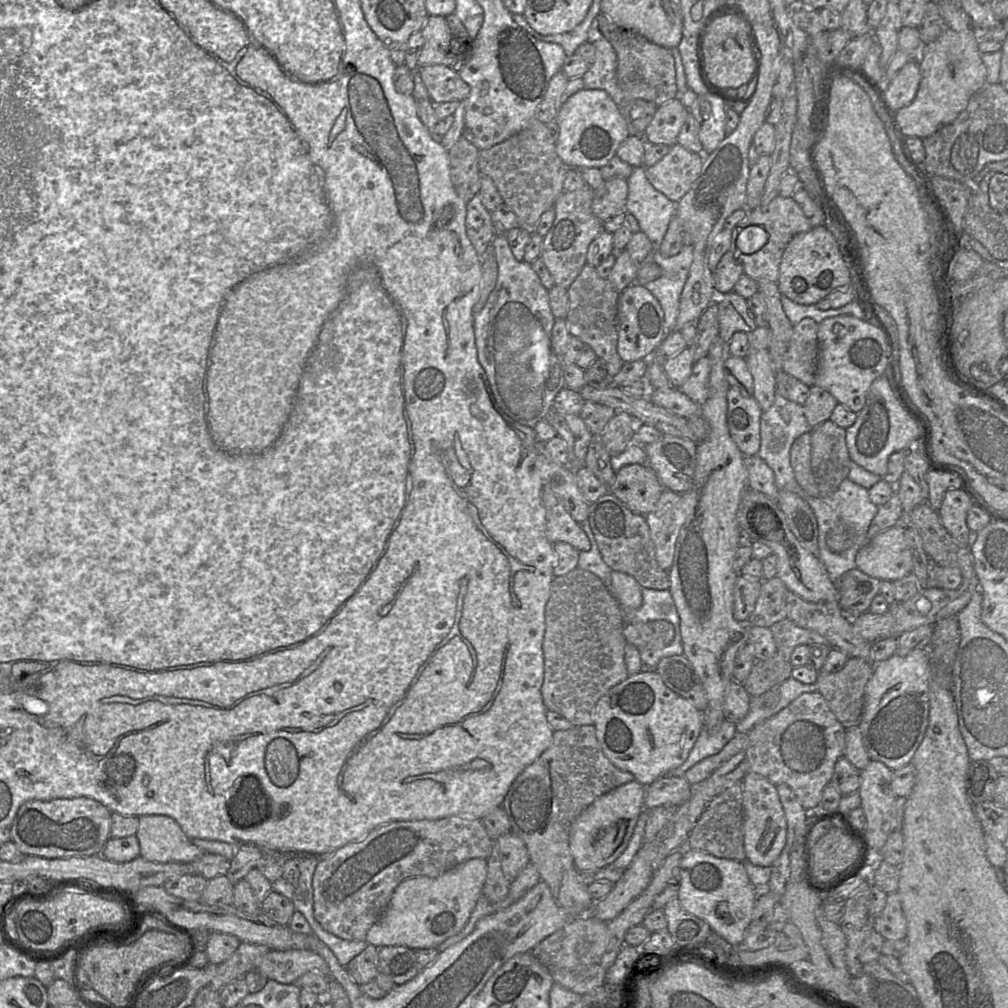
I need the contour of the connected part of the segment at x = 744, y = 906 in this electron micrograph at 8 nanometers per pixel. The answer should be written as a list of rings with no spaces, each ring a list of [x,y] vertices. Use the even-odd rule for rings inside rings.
[[[686,848],[680,862],[680,872],[677,898],[681,906],[707,922],[712,931],[737,947],[751,922],[757,899],[757,888],[751,883],[743,863]]]

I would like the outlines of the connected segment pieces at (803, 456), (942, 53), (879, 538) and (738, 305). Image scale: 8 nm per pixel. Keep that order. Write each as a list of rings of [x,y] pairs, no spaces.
[[[811,432],[802,434],[794,441],[790,461],[796,481],[802,489],[812,497],[820,497],[821,493],[811,469]]]
[[[948,27],[918,54],[921,82],[914,100],[899,109],[897,122],[911,138],[925,139],[944,125],[953,122],[967,107],[970,98],[986,83],[987,68],[978,49],[979,34],[975,29],[955,31]]]
[[[904,523],[888,528],[861,547],[856,567],[881,581],[896,581],[912,573],[913,558],[905,538]]]
[[[734,291],[718,295],[715,302],[718,305],[720,325],[719,338],[729,343],[735,332],[751,333],[756,323],[751,316],[747,300]]]

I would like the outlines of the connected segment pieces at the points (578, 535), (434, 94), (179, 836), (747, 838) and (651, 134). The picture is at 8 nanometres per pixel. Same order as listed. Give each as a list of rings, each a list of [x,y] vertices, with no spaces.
[[[542,490],[542,502],[546,511],[546,536],[552,544],[566,542],[578,551],[588,551],[590,541],[558,498],[551,491]]]
[[[428,65],[418,69],[430,100],[435,103],[464,101],[470,86],[450,66]]]
[[[165,815],[138,817],[136,836],[140,855],[145,859],[159,863],[190,863],[207,853],[190,841],[173,818]]]
[[[748,772],[742,779],[743,842],[745,857],[756,866],[771,867],[786,841],[786,818],[776,786],[763,776]]]
[[[678,98],[669,100],[657,107],[656,112],[644,132],[648,144],[673,146],[684,124],[689,109]]]

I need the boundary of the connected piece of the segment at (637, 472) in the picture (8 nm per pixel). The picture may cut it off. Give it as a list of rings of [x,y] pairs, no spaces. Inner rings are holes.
[[[630,464],[615,474],[610,492],[632,512],[646,517],[657,505],[665,489],[647,464]]]

